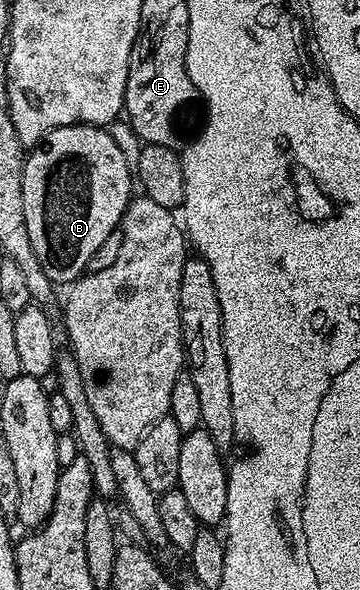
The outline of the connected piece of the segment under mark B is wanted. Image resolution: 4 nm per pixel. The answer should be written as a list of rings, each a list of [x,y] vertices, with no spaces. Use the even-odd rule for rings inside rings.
[[[70,124],[64,128],[54,128],[39,141],[37,146],[30,149],[29,155],[23,161],[23,201],[25,202],[25,226],[29,230],[29,242],[33,242],[33,254],[37,254],[37,262],[41,262],[41,270],[45,270],[51,283],[56,286],[70,286],[87,272],[89,258],[93,258],[93,254],[97,254],[97,250],[101,250],[103,243],[122,225],[125,210],[133,199],[132,165],[131,168],[127,165],[127,156],[123,153],[122,146],[107,131],[106,127],[94,124]]]

